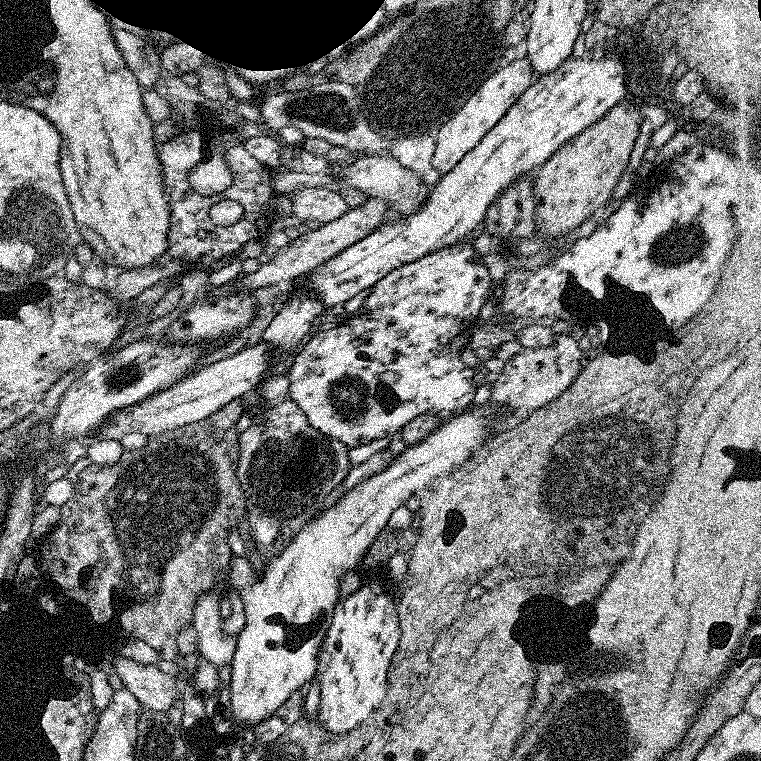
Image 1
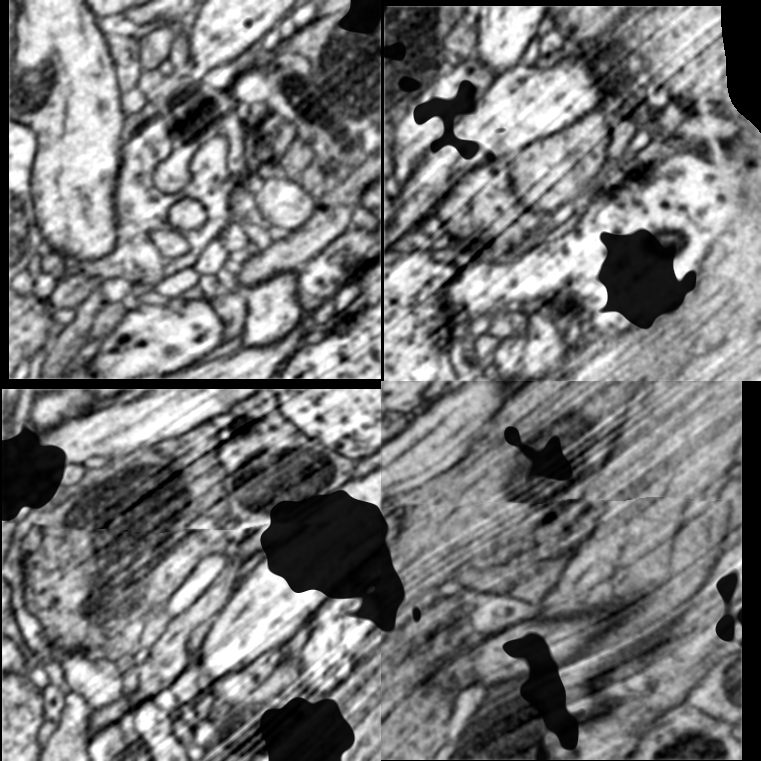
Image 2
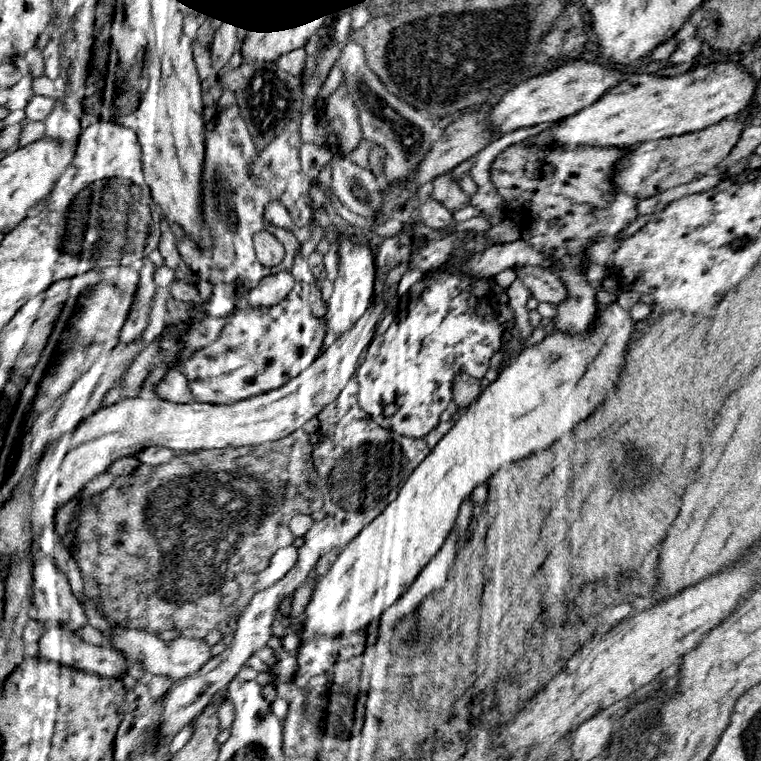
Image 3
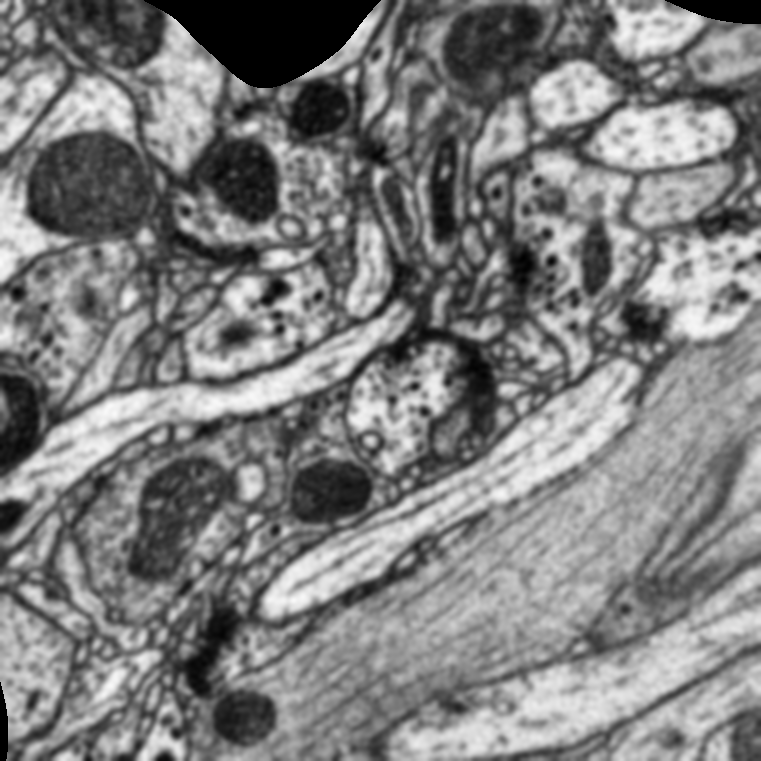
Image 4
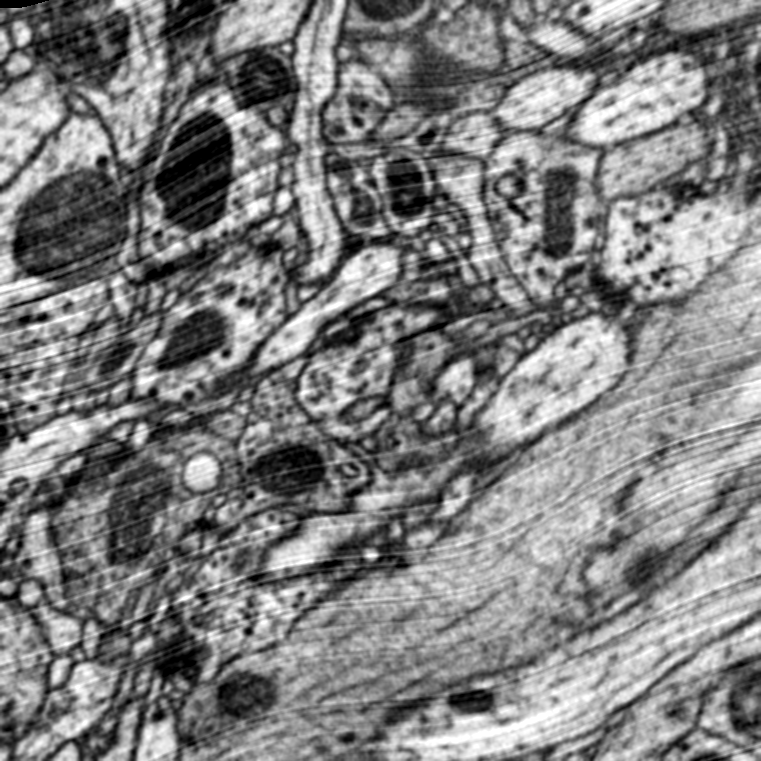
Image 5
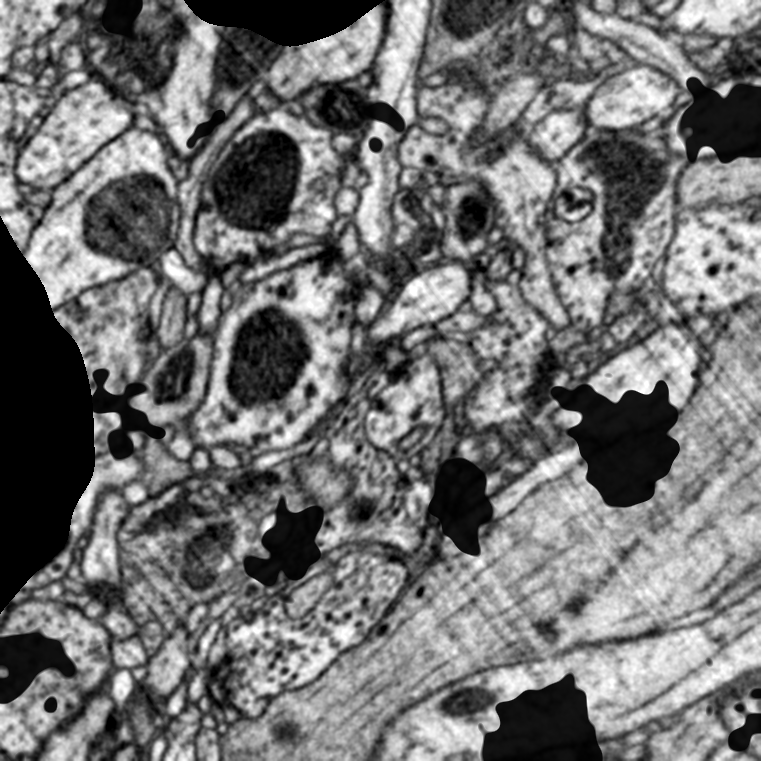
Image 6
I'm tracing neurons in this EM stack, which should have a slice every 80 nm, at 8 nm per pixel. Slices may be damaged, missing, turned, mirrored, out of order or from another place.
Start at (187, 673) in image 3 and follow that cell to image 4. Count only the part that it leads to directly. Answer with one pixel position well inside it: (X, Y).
(67, 567)

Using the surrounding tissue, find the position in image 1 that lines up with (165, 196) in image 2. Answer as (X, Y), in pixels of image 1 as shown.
(204, 198)

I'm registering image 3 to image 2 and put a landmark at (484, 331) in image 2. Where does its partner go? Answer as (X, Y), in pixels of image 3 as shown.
(538, 298)

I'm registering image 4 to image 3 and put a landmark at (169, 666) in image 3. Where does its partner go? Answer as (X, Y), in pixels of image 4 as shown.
(117, 641)

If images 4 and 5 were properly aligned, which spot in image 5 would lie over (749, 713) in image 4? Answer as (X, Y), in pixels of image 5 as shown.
(748, 676)

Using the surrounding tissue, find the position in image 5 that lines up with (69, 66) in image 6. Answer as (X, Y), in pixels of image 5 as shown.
(18, 48)

